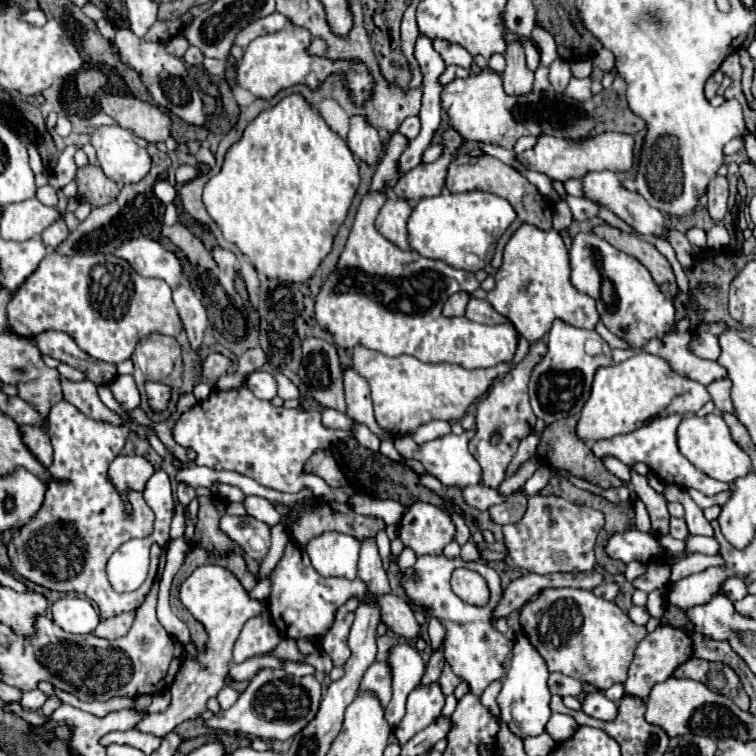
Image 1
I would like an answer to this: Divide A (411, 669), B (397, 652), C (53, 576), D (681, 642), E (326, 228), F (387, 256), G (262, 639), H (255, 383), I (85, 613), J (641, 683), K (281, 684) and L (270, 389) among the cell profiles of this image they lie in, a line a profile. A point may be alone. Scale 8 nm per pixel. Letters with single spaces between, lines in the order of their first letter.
A B
C
D J
E
F
G
H L
I
K

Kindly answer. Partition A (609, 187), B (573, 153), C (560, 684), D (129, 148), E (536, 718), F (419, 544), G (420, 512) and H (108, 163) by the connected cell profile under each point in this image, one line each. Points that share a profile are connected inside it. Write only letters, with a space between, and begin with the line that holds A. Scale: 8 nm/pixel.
A
B
C
D H
E
F G

